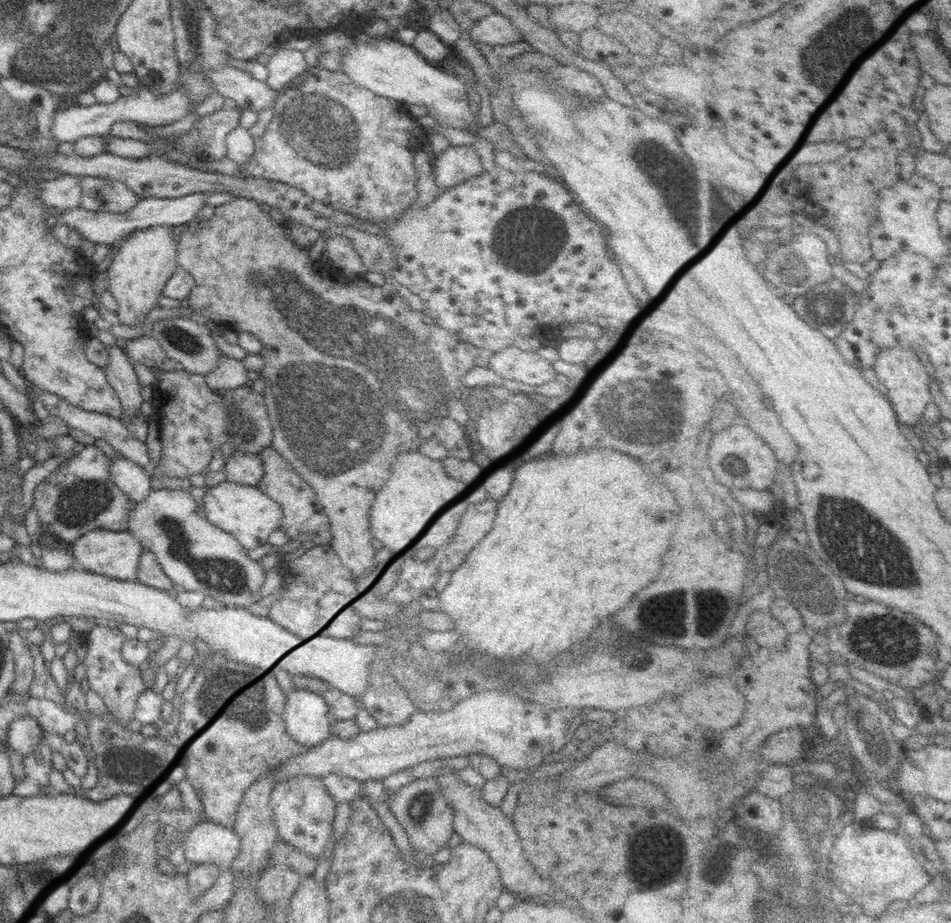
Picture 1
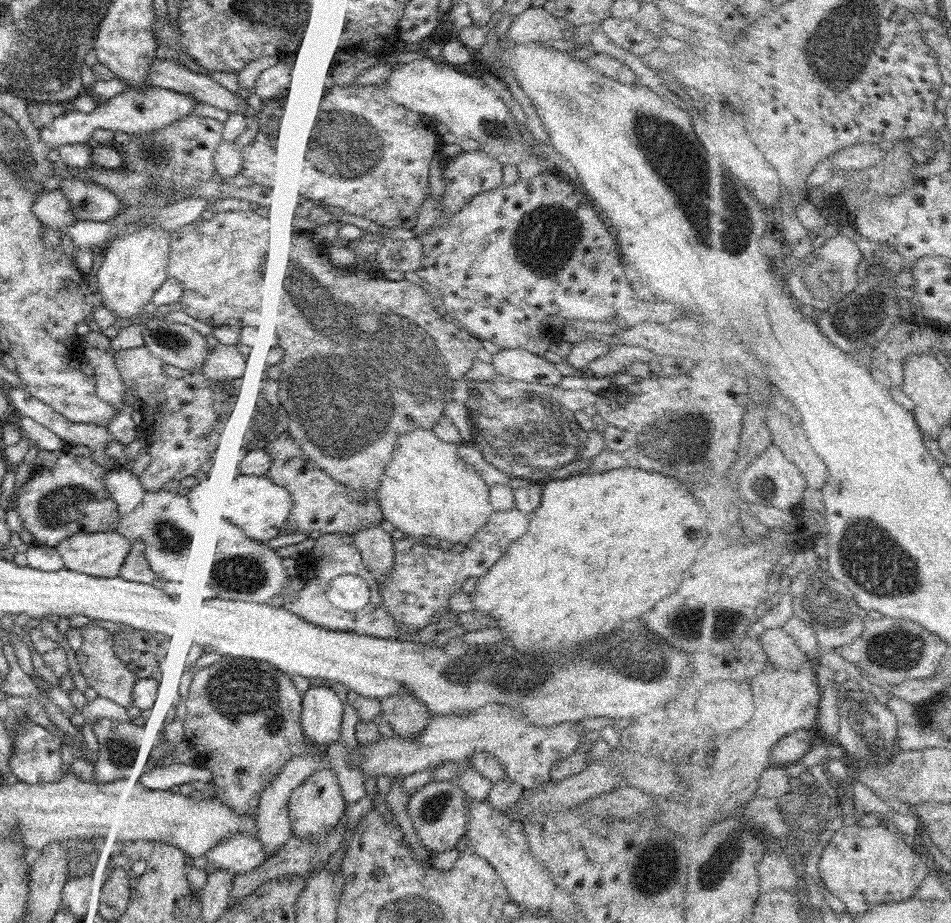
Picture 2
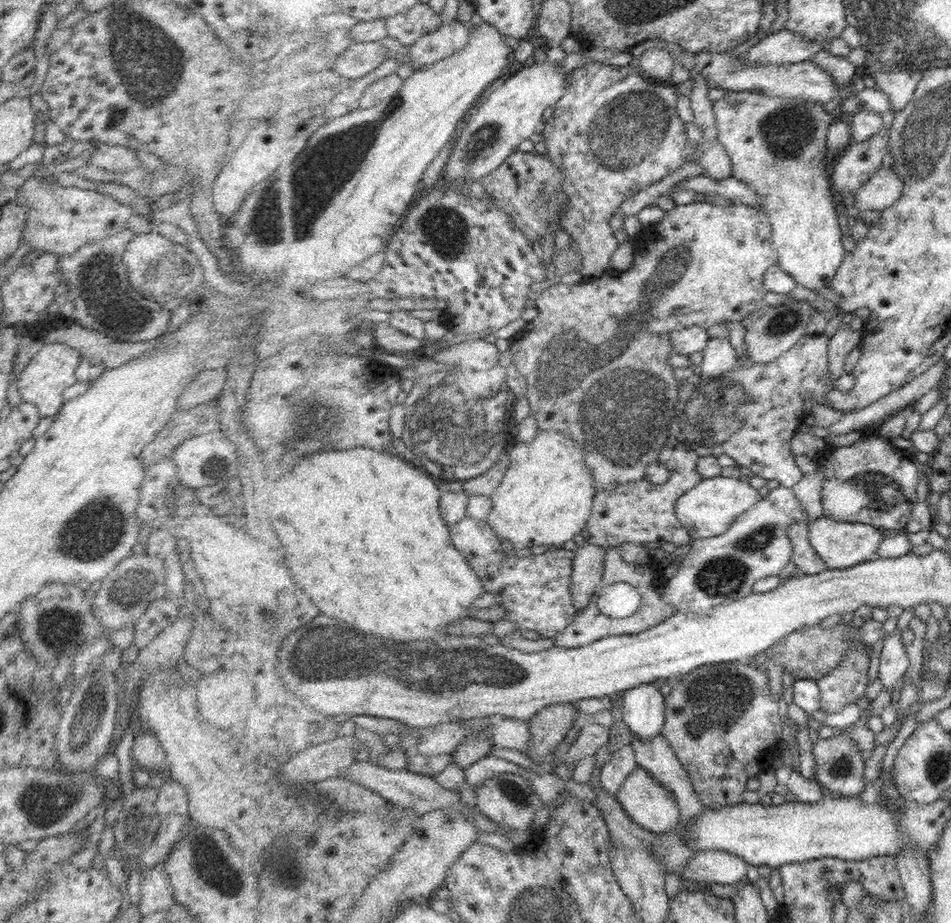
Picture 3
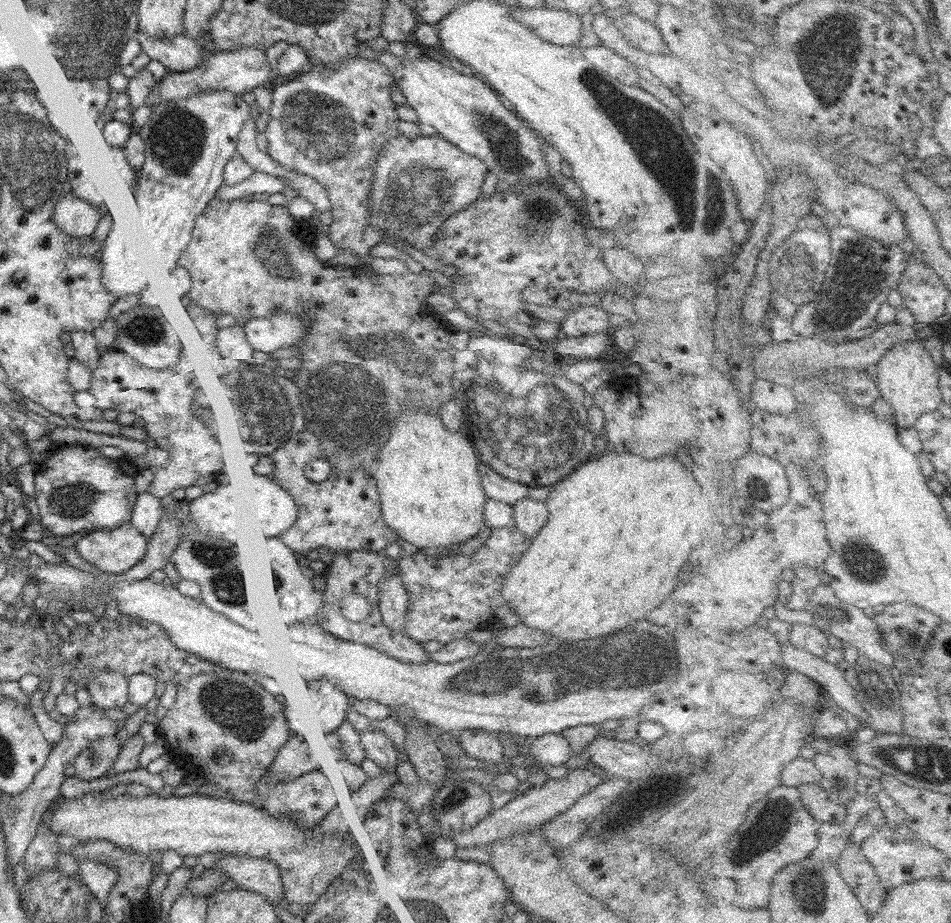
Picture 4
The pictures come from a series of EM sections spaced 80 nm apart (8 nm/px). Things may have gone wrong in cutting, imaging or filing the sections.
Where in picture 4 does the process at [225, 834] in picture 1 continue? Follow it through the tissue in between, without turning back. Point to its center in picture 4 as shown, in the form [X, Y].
[260, 876]

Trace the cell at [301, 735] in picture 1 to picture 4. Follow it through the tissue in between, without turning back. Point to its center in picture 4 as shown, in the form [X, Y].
[325, 707]

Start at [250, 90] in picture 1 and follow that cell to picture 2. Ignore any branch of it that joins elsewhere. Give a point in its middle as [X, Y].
[166, 75]

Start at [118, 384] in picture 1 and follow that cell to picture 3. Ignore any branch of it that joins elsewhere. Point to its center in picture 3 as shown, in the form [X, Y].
[838, 347]

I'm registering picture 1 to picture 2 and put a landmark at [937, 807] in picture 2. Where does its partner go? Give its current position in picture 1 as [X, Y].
[945, 809]

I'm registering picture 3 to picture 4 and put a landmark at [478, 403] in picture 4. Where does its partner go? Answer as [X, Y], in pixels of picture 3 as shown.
[507, 407]

